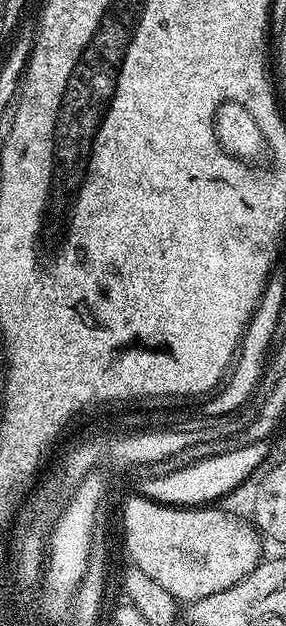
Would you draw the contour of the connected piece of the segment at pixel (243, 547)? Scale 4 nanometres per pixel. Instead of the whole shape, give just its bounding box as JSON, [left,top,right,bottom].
[121,496,263,603]

